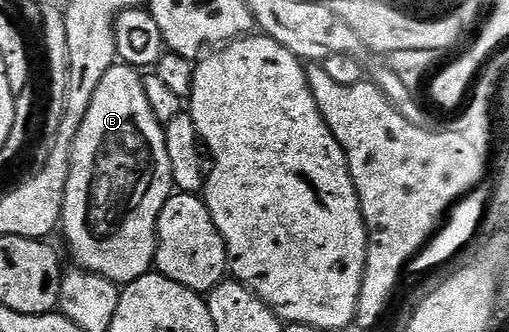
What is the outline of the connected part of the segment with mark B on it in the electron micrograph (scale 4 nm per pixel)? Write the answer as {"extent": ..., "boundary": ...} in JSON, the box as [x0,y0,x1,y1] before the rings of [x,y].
{"extent":[62,64,173,287],"boundary":[[[114,64],[106,75],[102,75],[102,83],[98,83],[98,91],[94,91],[94,99],[90,99],[90,111],[86,111],[86,119],[82,119],[82,127],[72,144],[70,175],[64,192],[62,234],[76,260],[73,262],[90,273],[115,281],[121,287],[146,275],[156,259],[158,219],[173,192],[164,126],[154,111],[150,111],[144,77],[130,65]]]}

